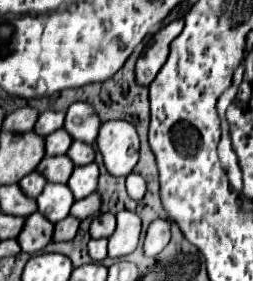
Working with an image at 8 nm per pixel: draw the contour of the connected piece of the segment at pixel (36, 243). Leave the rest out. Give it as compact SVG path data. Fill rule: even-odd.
M31 213L31 217L25 217L23 233L19 233L17 237L21 251L31 255L41 251L51 241L51 233L53 223L49 223L41 213Z

